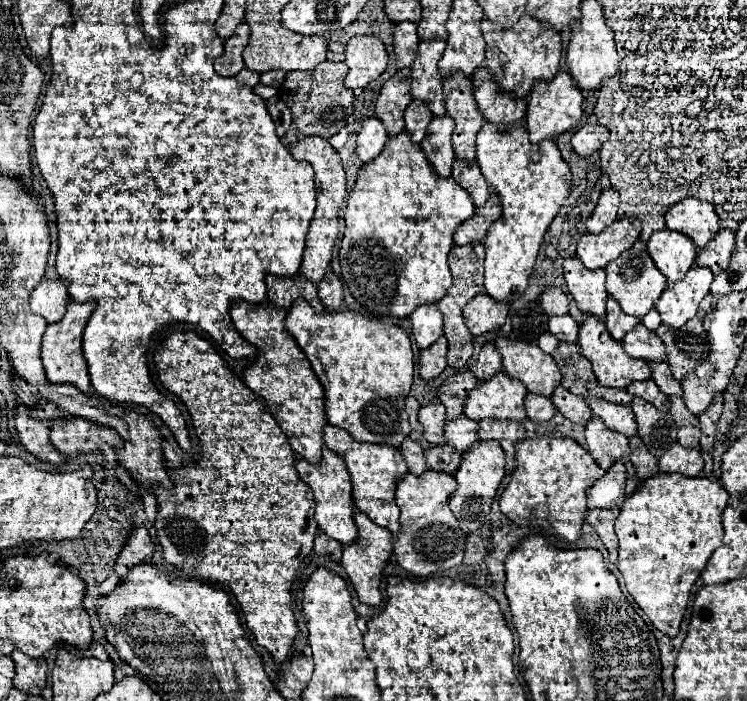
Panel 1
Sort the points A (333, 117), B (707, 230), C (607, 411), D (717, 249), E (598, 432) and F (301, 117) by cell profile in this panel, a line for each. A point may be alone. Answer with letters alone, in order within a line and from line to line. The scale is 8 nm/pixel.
A F
B
C
D
E

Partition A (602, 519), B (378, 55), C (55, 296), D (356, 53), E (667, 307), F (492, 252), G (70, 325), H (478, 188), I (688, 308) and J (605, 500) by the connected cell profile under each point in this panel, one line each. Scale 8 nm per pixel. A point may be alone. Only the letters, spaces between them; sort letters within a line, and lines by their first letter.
A
B D
C
E I
F
G
H
J

